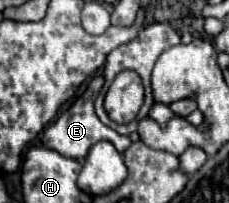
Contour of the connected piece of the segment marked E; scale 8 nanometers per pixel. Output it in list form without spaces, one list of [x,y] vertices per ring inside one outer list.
[[[94,76],[92,82],[88,84],[86,92],[84,92],[82,96],[78,96],[78,98],[74,100],[74,104],[72,104],[66,112],[62,112],[62,114],[58,116],[58,120],[52,122],[52,124],[44,130],[44,134],[42,134],[42,144],[44,144],[46,148],[56,150],[56,152],[60,152],[62,156],[68,156],[68,158],[76,158],[76,160],[78,160],[78,158],[84,158],[84,156],[88,154],[88,150],[90,150],[96,142],[100,142],[100,140],[112,142],[118,152],[124,152],[124,150],[130,146],[130,138],[128,138],[128,136],[120,136],[120,134],[114,132],[112,128],[104,126],[104,124],[98,120],[98,116],[94,114],[94,98],[98,96],[98,90],[102,88],[102,84],[104,84],[104,78],[102,78],[102,76]]]

